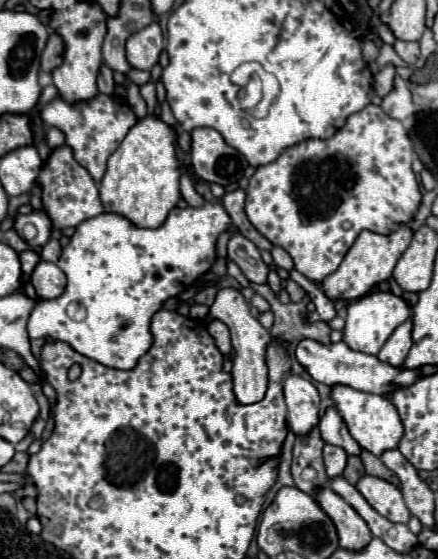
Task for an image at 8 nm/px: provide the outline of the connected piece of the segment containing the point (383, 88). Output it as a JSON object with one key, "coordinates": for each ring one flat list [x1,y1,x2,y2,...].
{"coordinates":[[387,65,373,75,373,91,379,97,385,97,389,91,393,91,393,81,395,81,395,67]]}

